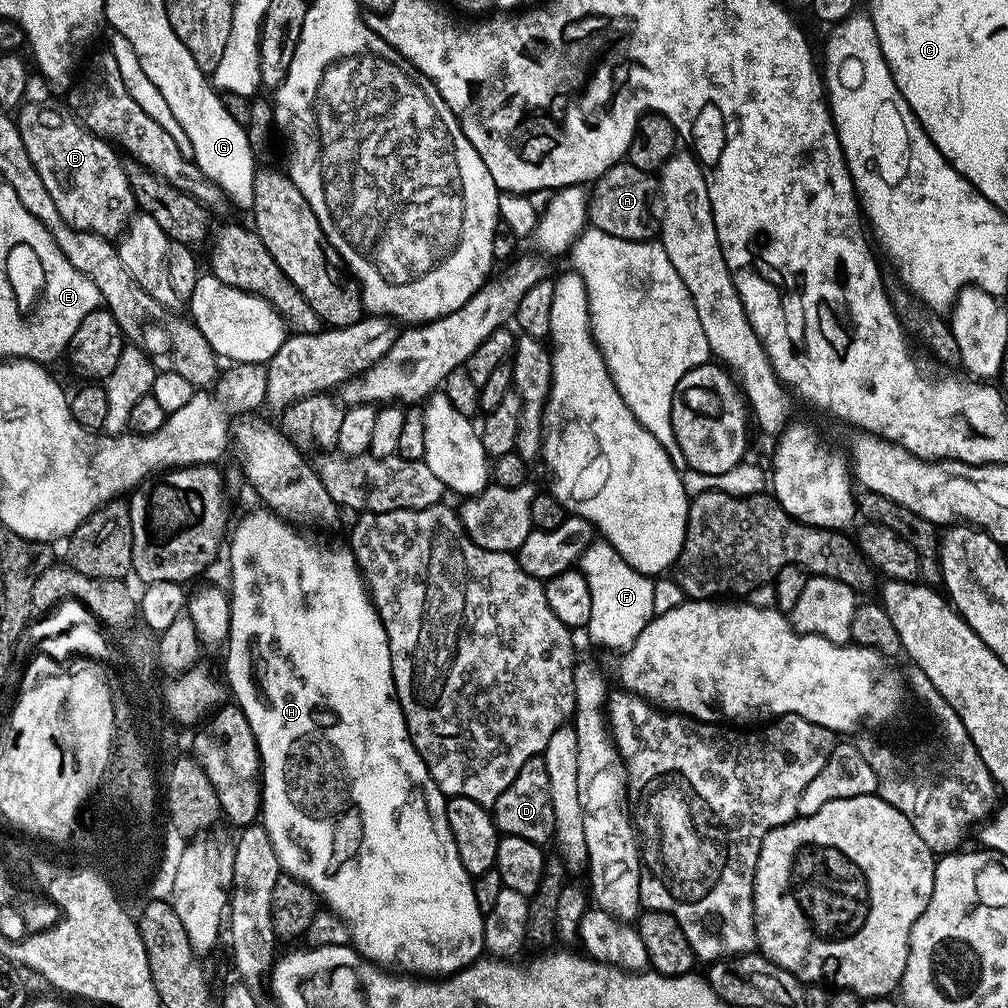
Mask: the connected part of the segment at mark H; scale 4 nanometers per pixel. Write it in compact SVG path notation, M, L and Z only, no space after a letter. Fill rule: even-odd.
M259 507L246 513L237 524L235 521L230 532L230 543L226 548L228 564L232 567L232 605L224 672L228 675L227 691L232 691L231 699L246 714L250 730L254 730L258 742L264 789L264 829L274 842L281 869L295 880L309 884L321 901L348 923L352 935L351 947L365 960L371 960L373 964L388 970L399 970L420 978L447 978L481 959L485 951L484 913L480 911L474 898L473 877L469 876L466 866L462 866L462 858L458 858L458 846L454 846L454 834L450 834L450 822L446 818L448 800L434 782L426 762L418 754L408 733L404 711L396 697L386 630L382 626L378 610L372 604L371 596L368 595L368 586L364 583L360 567L356 565L351 547L327 548L324 544L315 544L284 517L267 507Z

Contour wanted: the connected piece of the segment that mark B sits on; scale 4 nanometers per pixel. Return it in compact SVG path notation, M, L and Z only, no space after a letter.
M25 103L14 116L22 134L22 146L26 146L34 170L38 170L46 191L54 198L58 214L62 214L70 227L99 236L119 237L137 211L124 169L125 161L120 160L121 153L103 136L96 136L75 116L64 112Z

